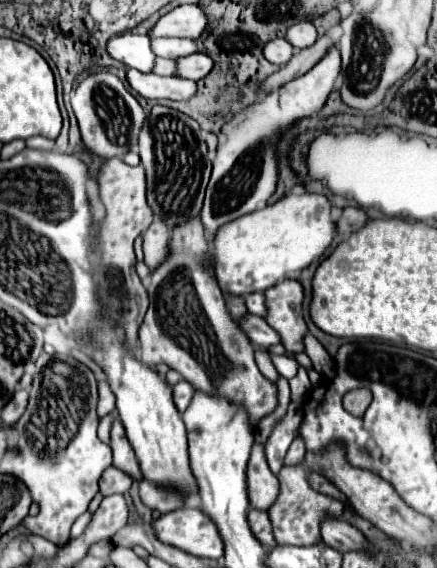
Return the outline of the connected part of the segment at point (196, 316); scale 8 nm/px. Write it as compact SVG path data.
M199 219L173 229L167 259L151 273L149 309L139 329L141 351L153 357L153 365L165 363L179 371L195 389L225 395L233 403L245 403L251 423L271 413L277 405L277 387L257 369L249 339L233 325L223 291L215 277L215 263Z

